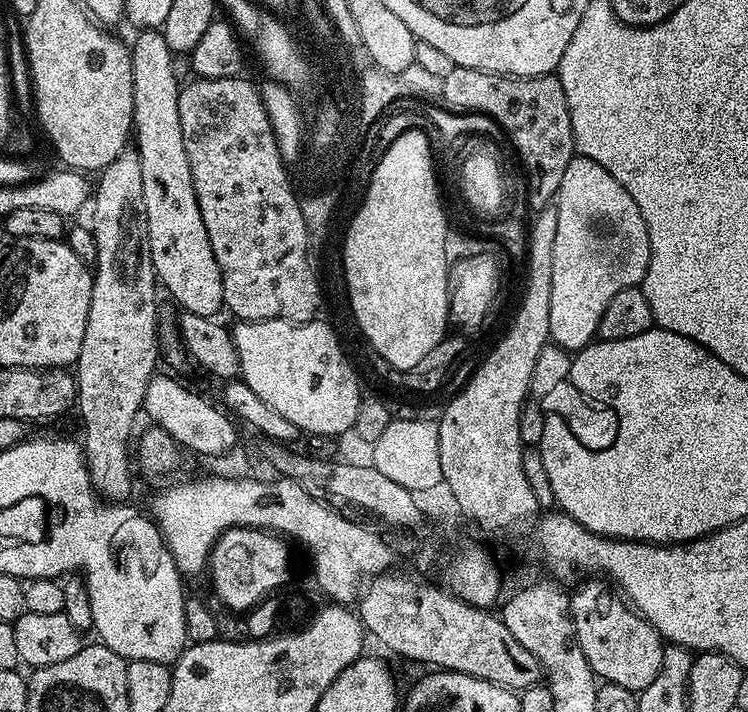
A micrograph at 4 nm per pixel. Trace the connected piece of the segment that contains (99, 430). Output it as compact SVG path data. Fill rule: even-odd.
M129 146L114 158L99 173L98 179L94 184L94 199L91 201L92 221L90 227L93 232L94 240L97 242L97 262L94 267L92 277L92 297L90 298L90 310L86 318L86 330L82 338L82 350L78 354L74 365L74 375L76 378L76 399L78 401L78 412L84 419L84 440L82 439L82 451L88 465L88 473L92 479L92 487L96 489L98 496L109 503L125 503L131 499L132 492L132 472L128 469L128 454L130 458L130 448L128 452L128 439L132 436L132 427L136 424L136 415L141 415L144 406L144 395L148 389L148 384L152 381L156 368L156 356L158 360L158 319L156 320L156 292L158 293L158 281L156 272L152 269L152 259L148 249L148 231L146 230L146 214L144 213L144 203L142 202L142 162L138 158L135 147Z

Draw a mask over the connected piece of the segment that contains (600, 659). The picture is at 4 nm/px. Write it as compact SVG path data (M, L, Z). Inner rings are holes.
M603 579L585 580L588 581L570 596L578 646L582 646L586 662L590 662L593 672L601 681L626 686L639 694L646 686L650 686L650 682L654 682L655 676L658 675L666 647L665 641L639 612L629 607L619 595L616 597Z

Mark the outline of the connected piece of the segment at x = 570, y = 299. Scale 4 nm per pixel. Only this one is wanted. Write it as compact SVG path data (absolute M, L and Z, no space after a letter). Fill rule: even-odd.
M576 154L562 174L562 186L556 192L554 207L558 214L558 230L554 233L554 262L550 270L550 330L551 343L575 354L597 339L602 314L610 306L610 298L618 290L635 288L648 269L650 238L638 202L598 162Z

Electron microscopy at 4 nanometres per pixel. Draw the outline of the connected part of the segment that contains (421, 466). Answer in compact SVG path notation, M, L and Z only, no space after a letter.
M394 418L386 426L385 433L378 442L371 445L370 462L372 466L390 481L397 482L409 492L425 490L443 481L441 452L438 450L440 427L437 421L416 418Z

